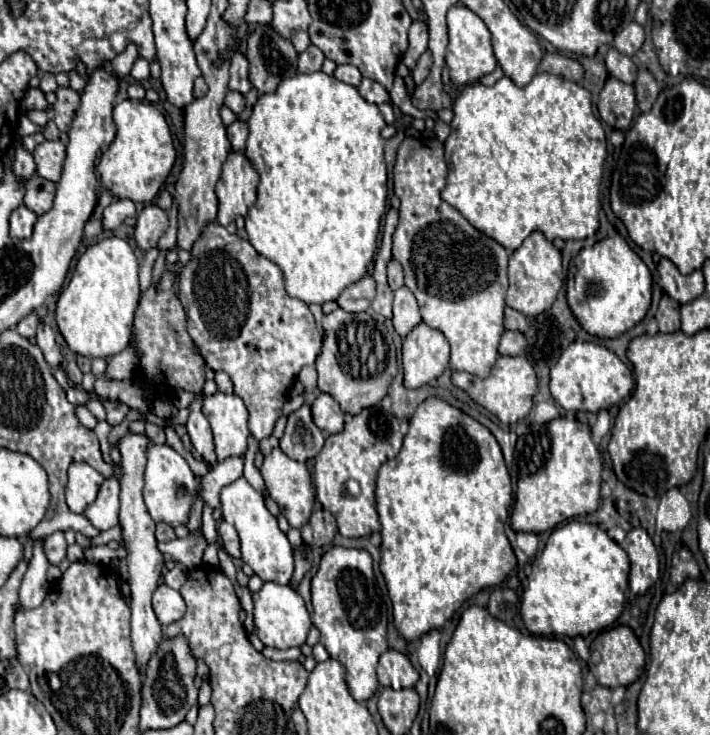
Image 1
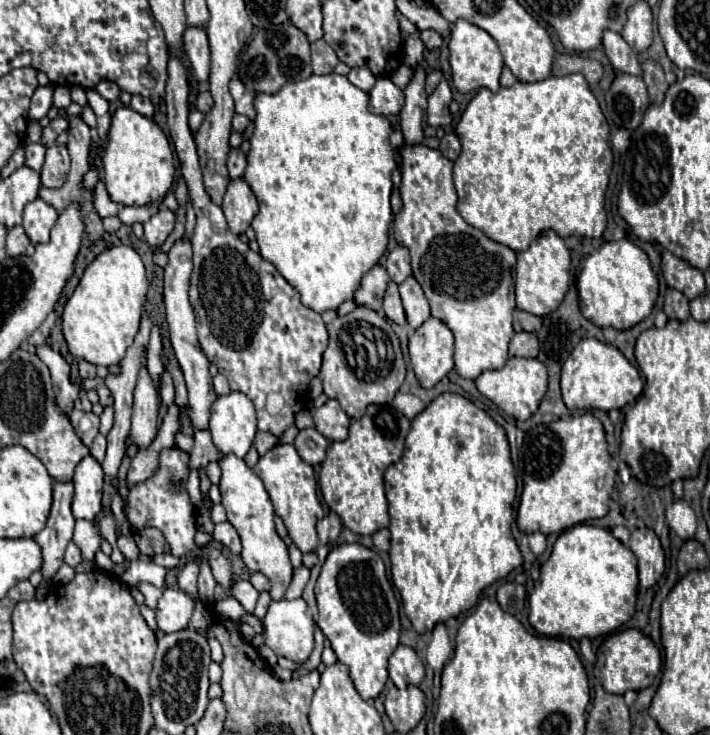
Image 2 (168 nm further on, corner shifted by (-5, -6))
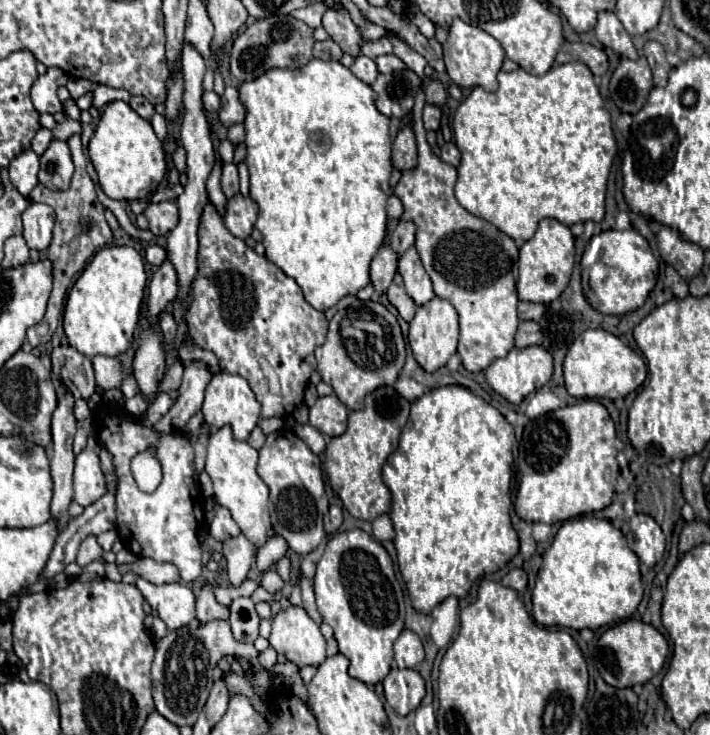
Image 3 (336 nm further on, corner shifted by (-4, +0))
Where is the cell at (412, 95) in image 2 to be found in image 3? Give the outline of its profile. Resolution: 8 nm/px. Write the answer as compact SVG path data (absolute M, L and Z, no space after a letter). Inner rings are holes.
M412 121L398 131L394 145L392 145L392 161L394 161L394 167L400 171L414 167L414 163L416 163L416 137L414 137L414 129L412 129Z

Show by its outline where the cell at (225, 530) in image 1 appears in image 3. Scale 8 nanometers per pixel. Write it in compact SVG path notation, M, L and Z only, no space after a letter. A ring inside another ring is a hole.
M218 507L216 515L210 523L208 533L216 539L216 541L226 541L226 537L238 537L240 527L236 525L236 521L232 519L230 511L226 507Z

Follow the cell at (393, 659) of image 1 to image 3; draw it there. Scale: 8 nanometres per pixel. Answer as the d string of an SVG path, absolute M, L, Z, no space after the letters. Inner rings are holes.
M404 629L394 643L394 661L398 669L414 669L424 661L424 647L414 631Z

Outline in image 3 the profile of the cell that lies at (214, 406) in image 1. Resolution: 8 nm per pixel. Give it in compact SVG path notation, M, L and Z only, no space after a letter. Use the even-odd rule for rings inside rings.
M220 371L216 375L212 375L210 385L206 387L206 397L204 397L204 405L202 405L202 415L204 421L214 427L220 429L222 425L230 425L234 439L236 441L246 441L248 435L252 433L252 429L256 427L258 419L260 419L260 405L248 385L248 381L240 375L230 375L226 371Z

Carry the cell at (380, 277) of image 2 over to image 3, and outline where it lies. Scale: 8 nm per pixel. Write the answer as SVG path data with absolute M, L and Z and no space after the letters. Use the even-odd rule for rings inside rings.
M386 245L382 247L374 259L372 259L372 265L370 265L370 283L374 285L374 295L380 297L386 293L386 289L390 287L392 283L392 277L398 269L398 257L394 255L394 251Z

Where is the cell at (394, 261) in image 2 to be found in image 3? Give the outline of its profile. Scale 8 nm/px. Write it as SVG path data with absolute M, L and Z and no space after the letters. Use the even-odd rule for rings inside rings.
M400 221L398 227L394 229L394 233L390 237L390 247L394 249L394 253L398 257L402 257L402 253L414 245L414 231L416 231L414 225L406 223L406 221Z

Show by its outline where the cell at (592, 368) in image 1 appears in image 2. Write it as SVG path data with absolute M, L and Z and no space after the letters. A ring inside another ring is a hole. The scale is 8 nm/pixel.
M583 339L573 349L561 371L561 393L569 409L621 409L635 401L641 391L643 379L637 367L633 367L617 347L601 343L599 339Z

